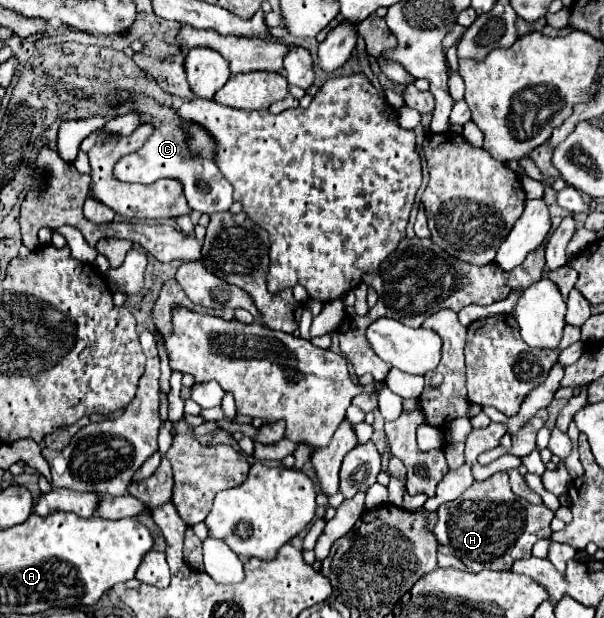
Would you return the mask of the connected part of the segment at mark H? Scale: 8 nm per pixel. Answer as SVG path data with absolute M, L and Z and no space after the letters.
M508 471L494 473L486 481L472 483L458 499L440 505L432 535L474 573L482 569L510 569L514 561L530 557L536 541L550 537L554 513L546 505L532 505L512 493Z

